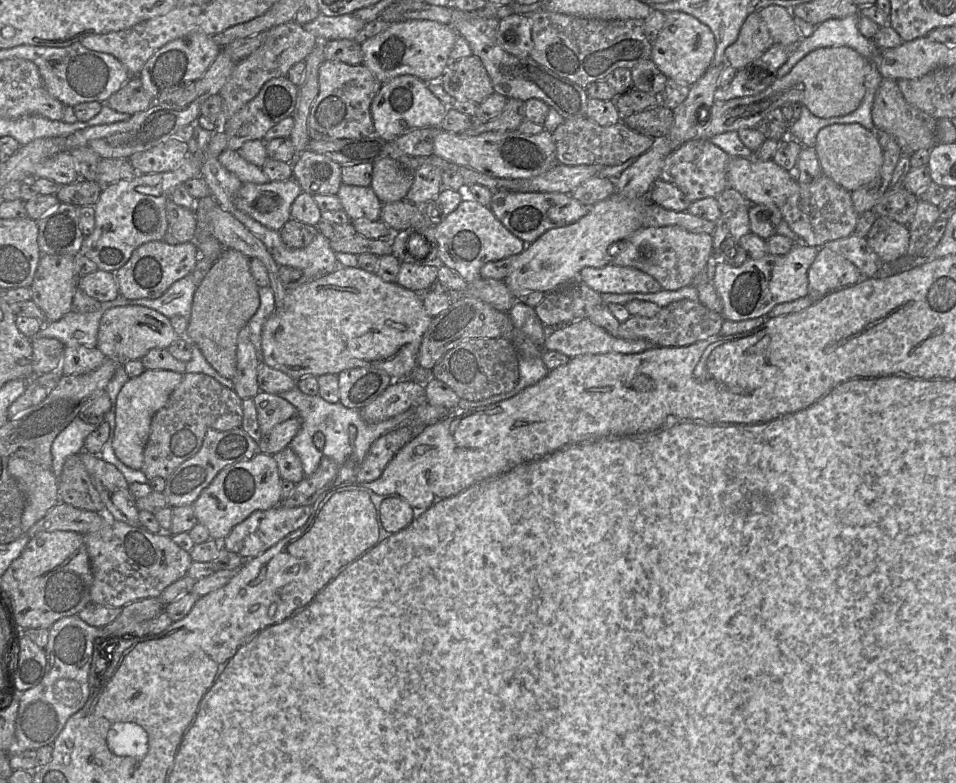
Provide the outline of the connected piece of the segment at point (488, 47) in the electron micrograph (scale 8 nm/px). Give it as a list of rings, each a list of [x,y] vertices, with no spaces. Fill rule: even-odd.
[[[469,18],[458,19],[449,24],[466,39],[472,55],[479,57],[482,61],[490,77],[494,93],[522,101],[531,98],[542,100],[550,108],[556,110],[564,120],[585,117],[589,100],[585,88],[537,63],[530,56],[517,57],[504,51],[496,42],[499,22],[500,19],[496,18]]]

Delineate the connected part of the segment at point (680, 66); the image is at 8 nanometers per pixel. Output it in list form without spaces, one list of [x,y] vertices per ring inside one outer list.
[[[664,12],[665,23],[652,43],[651,60],[668,78],[689,86],[697,82],[711,66],[716,42],[711,29],[694,16],[684,12]]]

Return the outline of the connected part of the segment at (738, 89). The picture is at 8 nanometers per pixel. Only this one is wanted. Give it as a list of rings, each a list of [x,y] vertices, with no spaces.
[[[753,66],[737,70],[727,87],[718,88],[715,91],[715,104],[759,93],[767,88],[775,79],[775,74],[759,68],[753,68]]]

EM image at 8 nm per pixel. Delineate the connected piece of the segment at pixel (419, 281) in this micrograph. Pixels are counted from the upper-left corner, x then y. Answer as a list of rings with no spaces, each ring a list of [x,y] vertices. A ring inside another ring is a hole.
[[[403,261],[396,283],[406,289],[424,293],[437,282],[439,266],[439,263],[419,264]]]

